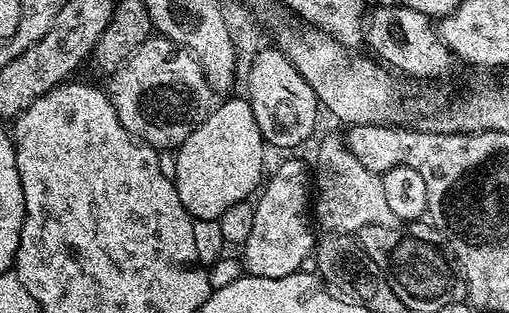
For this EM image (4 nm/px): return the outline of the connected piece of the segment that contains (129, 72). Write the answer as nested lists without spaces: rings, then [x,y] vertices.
[[[161,34],[145,40],[109,80],[108,95],[120,122],[155,150],[177,149],[216,107],[216,93],[208,86],[196,57]]]

